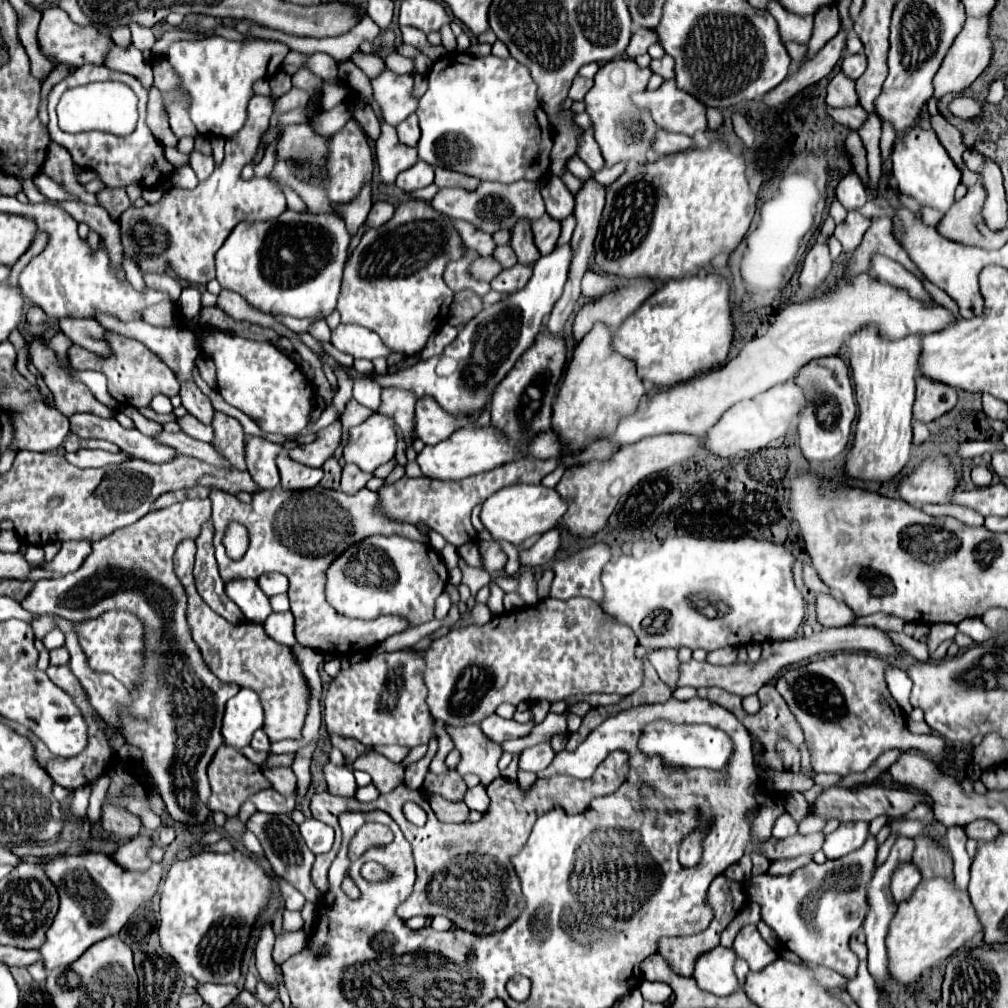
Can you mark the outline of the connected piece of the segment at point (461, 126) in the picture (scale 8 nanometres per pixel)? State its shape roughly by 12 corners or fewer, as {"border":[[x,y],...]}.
{"border":[[512,57],[428,73],[418,157],[542,181],[554,129]]}

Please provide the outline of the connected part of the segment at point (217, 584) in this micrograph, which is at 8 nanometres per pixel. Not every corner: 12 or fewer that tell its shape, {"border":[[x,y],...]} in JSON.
{"border":[[214,523],[196,537],[196,589],[230,623],[244,619],[224,593],[212,537]]}

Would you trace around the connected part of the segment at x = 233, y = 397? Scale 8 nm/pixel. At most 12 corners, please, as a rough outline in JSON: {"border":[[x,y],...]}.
{"border":[[198,331],[218,393],[298,435],[314,387],[272,343]]}

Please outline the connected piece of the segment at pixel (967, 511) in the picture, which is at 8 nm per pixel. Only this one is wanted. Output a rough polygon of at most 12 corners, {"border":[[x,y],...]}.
{"border":[[940,505],[966,525],[982,525],[980,513],[962,505]]}

